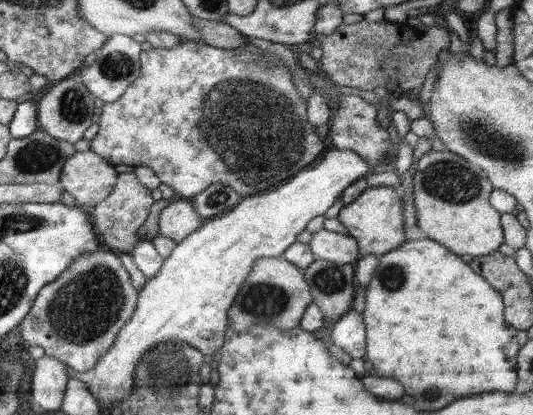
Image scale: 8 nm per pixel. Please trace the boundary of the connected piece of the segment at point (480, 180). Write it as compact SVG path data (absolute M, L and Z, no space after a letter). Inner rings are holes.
M429 151L418 160L413 177L417 226L428 238L458 256L487 256L504 242L500 212L489 202L493 192L486 173L450 151Z

